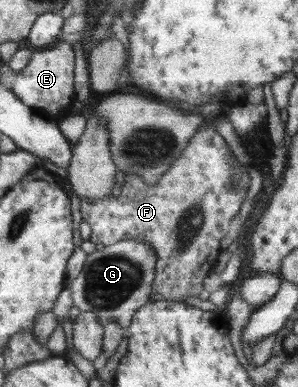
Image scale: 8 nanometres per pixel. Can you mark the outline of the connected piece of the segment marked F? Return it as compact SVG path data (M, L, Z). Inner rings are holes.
M224 112L216 118L204 120L188 139L178 158L172 161L154 185L148 185L140 177L128 173L118 176L121 189L118 196L114 197L108 193L98 200L80 200L81 220L88 222L91 228L88 240L96 246L110 246L122 239L139 238L153 248L156 262L149 300L183 302L187 296L198 295L203 289L202 280L212 271L211 268L221 249L220 238L228 232L228 223L238 213L240 203L248 190L250 178L246 167L237 162L224 139L208 125L219 122L220 118L224 118Z

